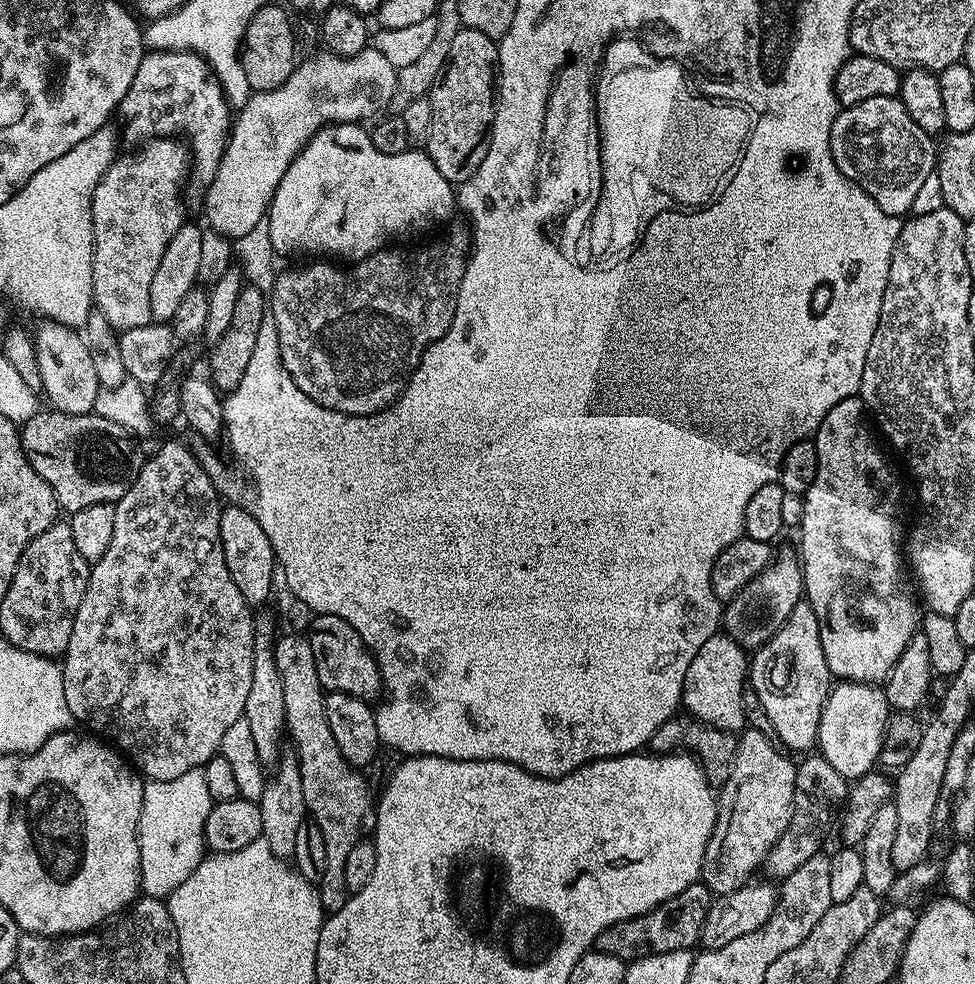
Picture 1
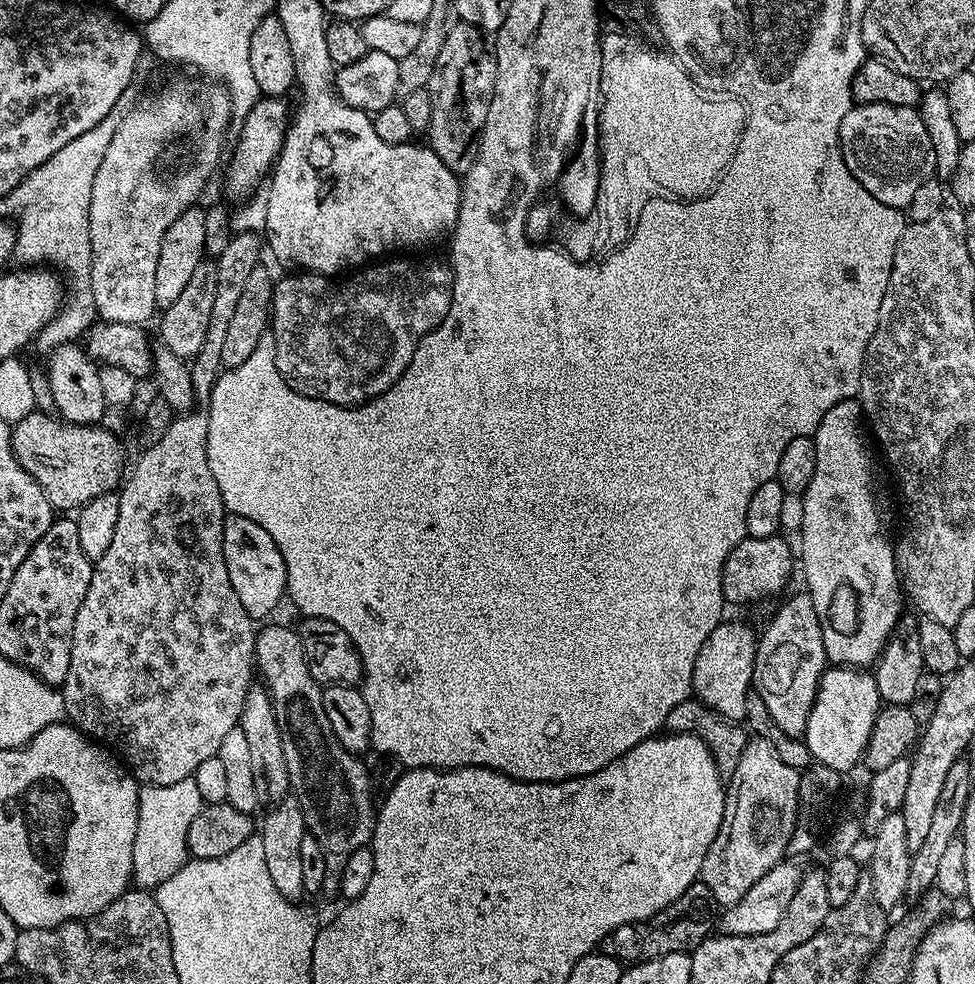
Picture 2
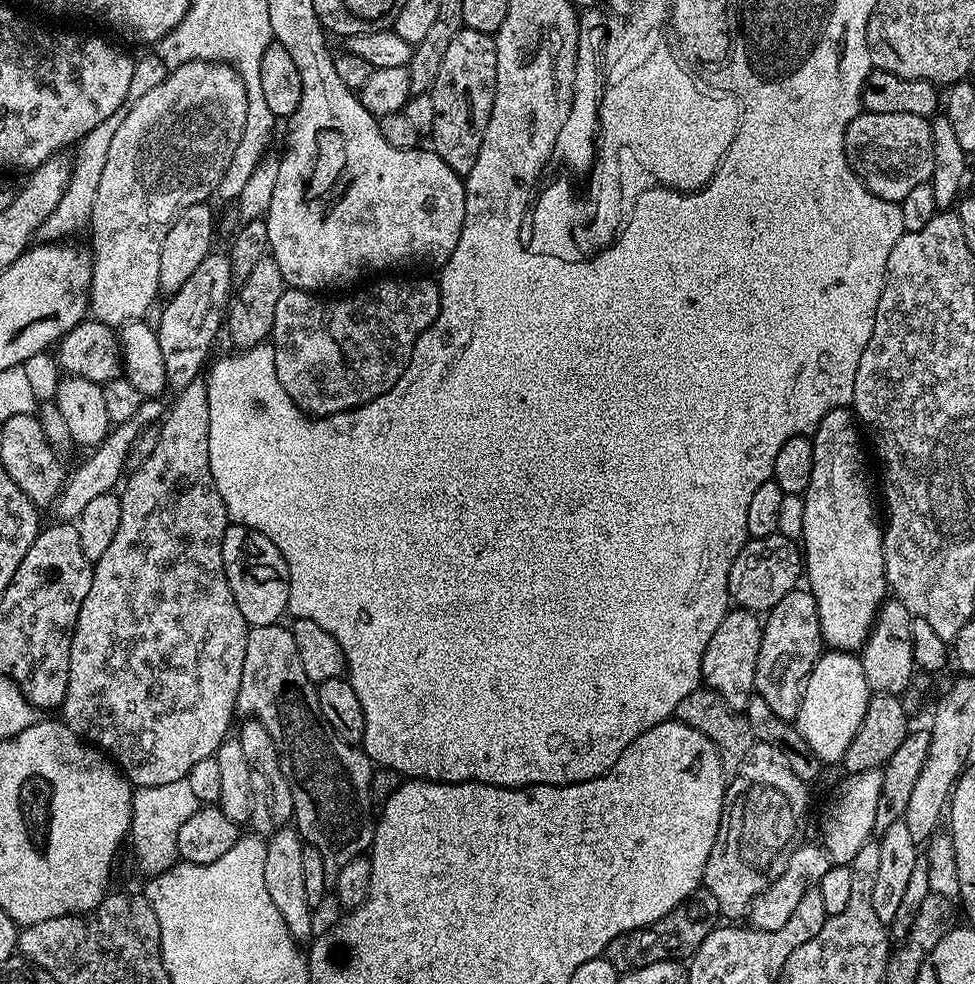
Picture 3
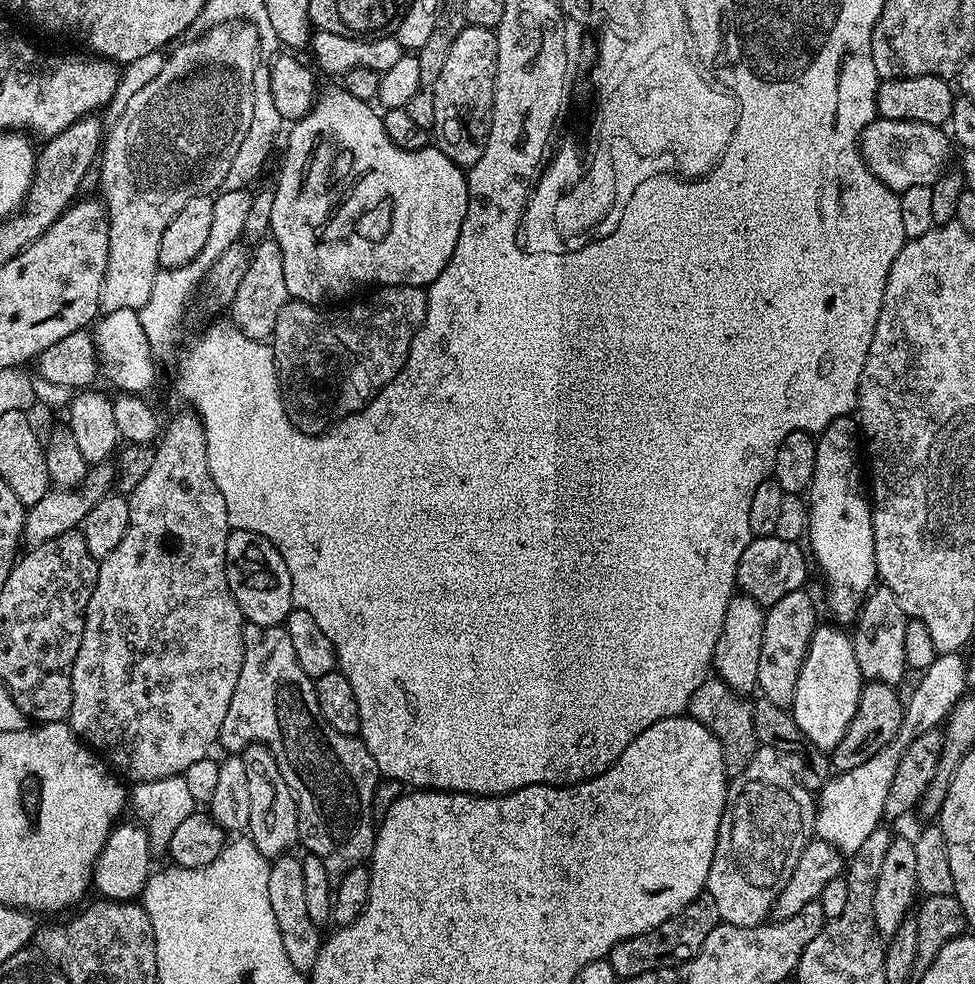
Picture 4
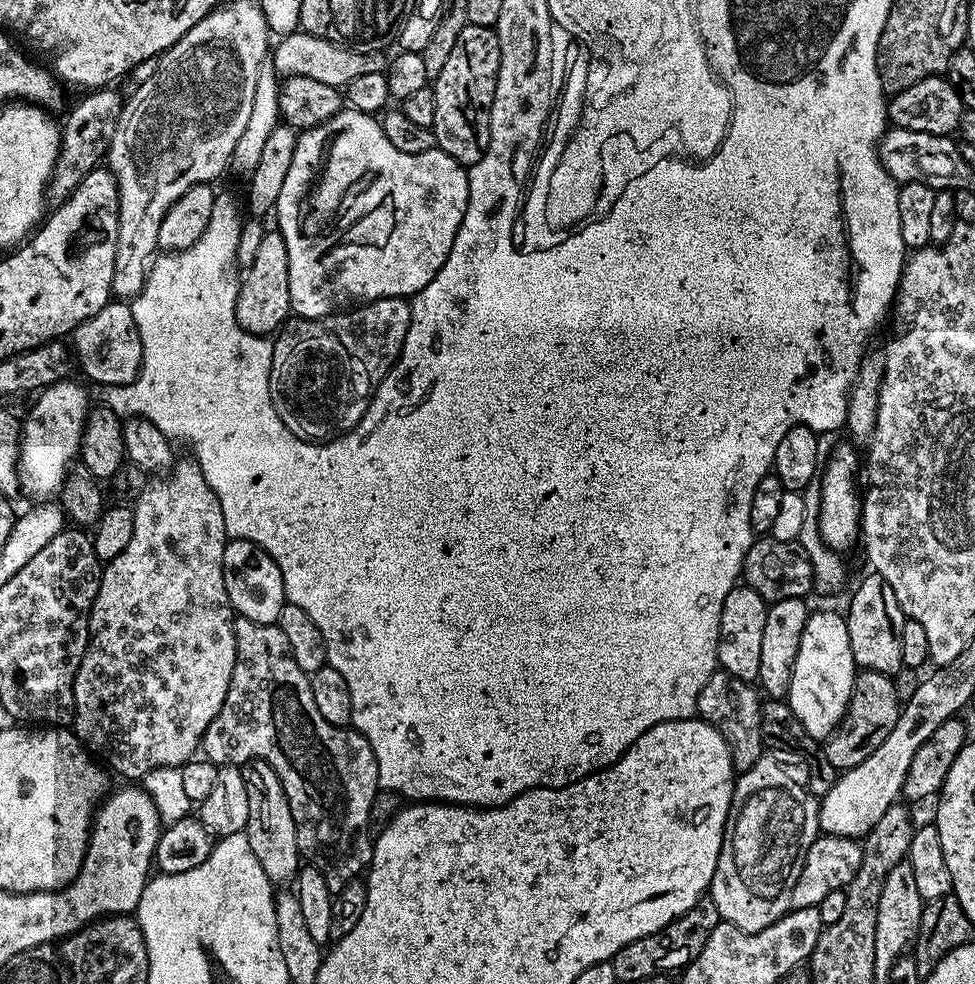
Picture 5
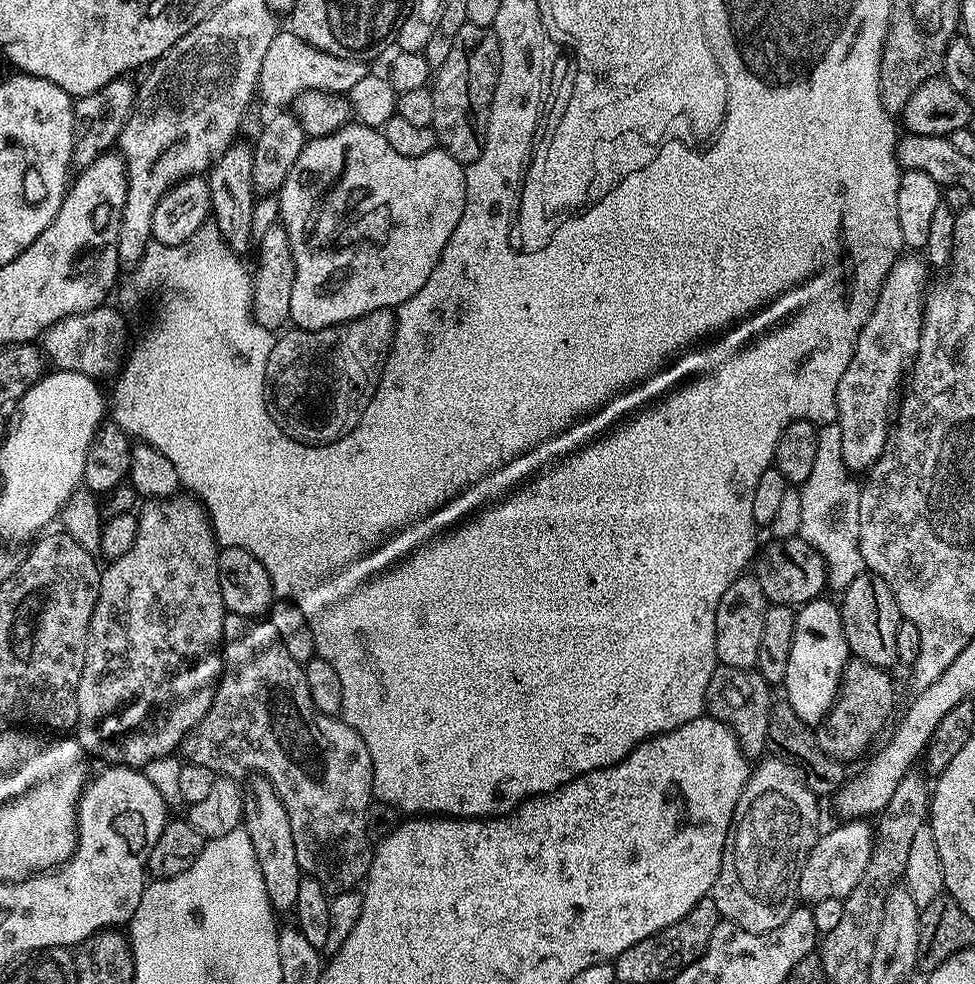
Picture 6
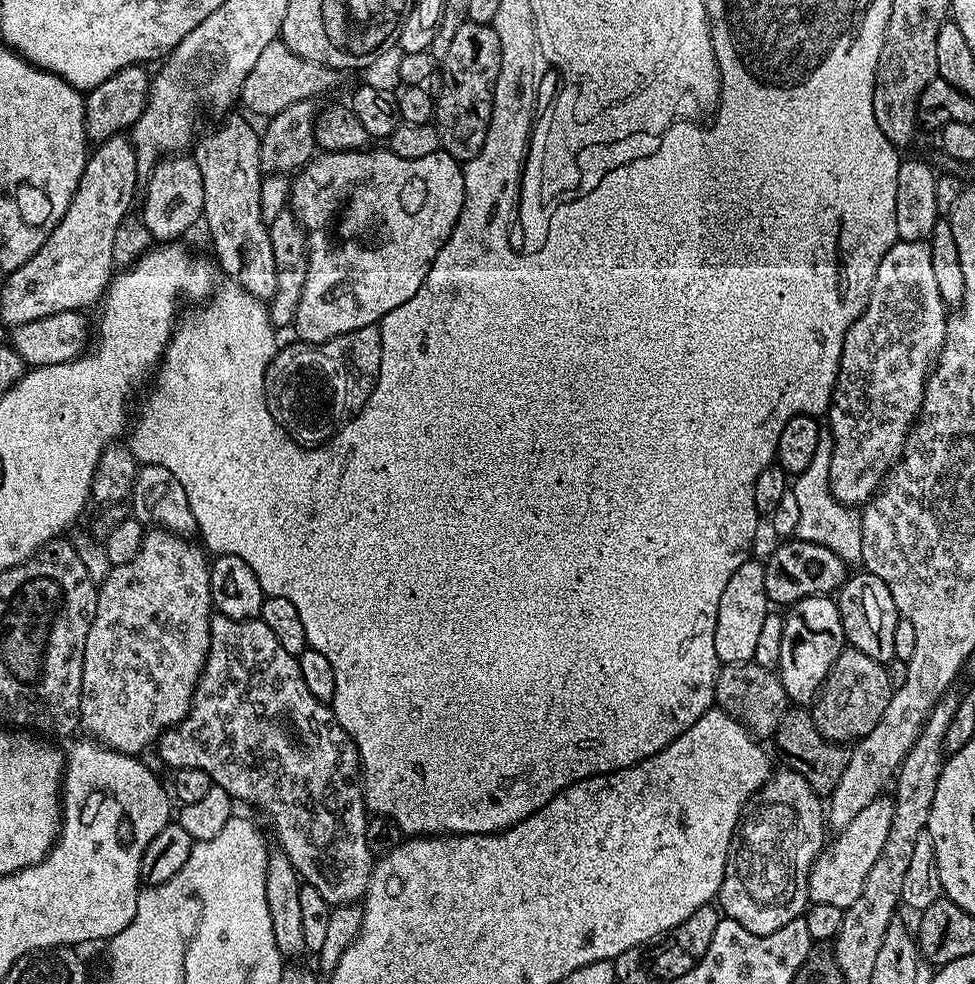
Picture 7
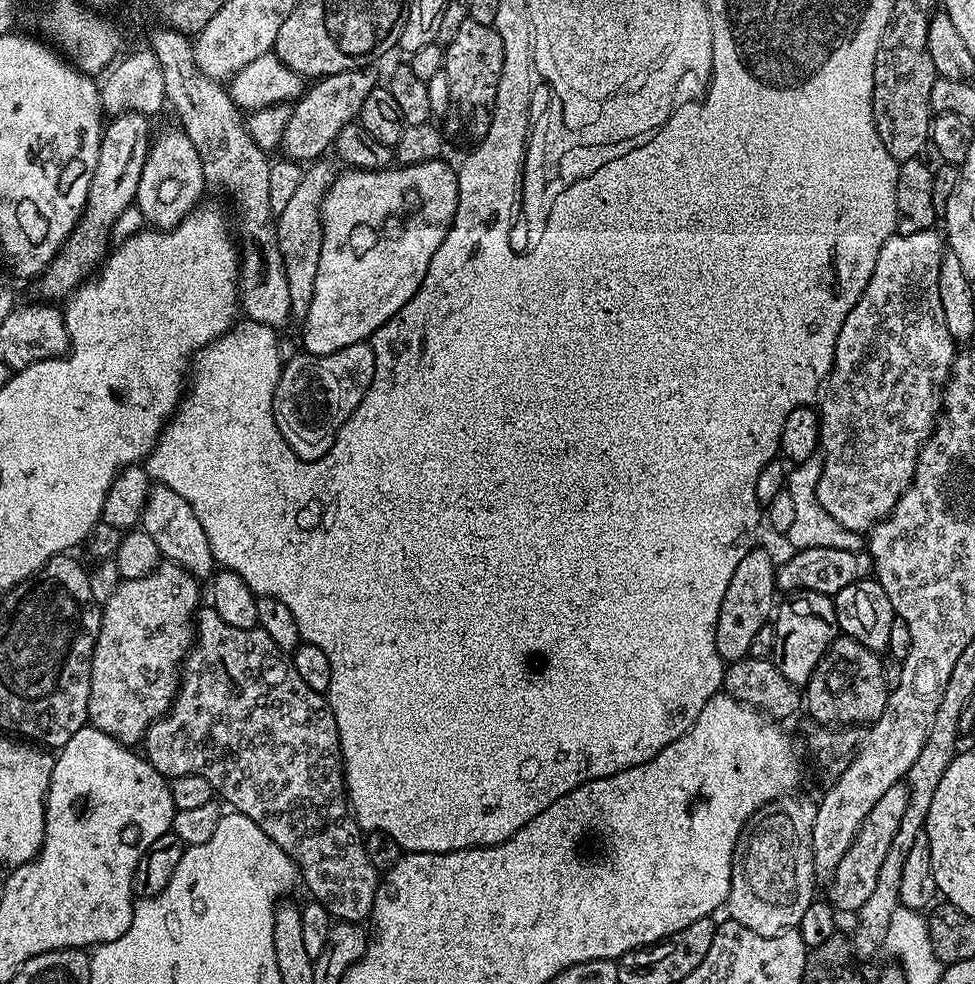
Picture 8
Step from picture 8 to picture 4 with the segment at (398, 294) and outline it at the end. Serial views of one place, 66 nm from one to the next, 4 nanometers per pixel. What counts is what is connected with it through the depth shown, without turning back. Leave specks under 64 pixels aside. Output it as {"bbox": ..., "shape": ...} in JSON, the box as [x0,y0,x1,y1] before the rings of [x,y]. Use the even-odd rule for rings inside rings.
{"bbox":[270,86,468,306],"shape":[[[342,86],[328,88],[319,93],[316,103],[301,120],[295,121],[287,129],[288,149],[284,152],[284,165],[280,168],[280,177],[276,180],[276,188],[273,196],[273,218],[270,236],[278,242],[282,250],[282,270],[286,274],[286,290],[289,297],[294,300],[301,300],[306,304],[317,306],[327,305],[329,302],[340,302],[343,296],[364,288],[367,284],[372,286],[387,286],[399,288],[424,288],[432,284],[446,270],[450,258],[454,254],[454,246],[458,246],[458,234],[462,230],[462,222],[466,218],[468,209],[468,178],[465,169],[459,168],[454,161],[446,158],[439,148],[429,146],[422,150],[402,150],[386,138],[383,115],[369,101],[362,98],[354,98]]]}

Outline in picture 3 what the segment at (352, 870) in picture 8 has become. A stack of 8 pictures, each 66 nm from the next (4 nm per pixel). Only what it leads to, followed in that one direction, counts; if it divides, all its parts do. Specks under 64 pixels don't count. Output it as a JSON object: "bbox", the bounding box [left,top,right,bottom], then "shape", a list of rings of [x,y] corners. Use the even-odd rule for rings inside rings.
{"bbox":[236,623,374,885],"shape":[[[278,623],[249,631],[236,710],[241,717],[259,720],[274,738],[290,786],[294,827],[307,847],[322,854],[326,882],[335,885],[338,870],[372,847],[374,760],[363,747],[342,739],[322,714],[316,685],[302,670],[291,627]]]}

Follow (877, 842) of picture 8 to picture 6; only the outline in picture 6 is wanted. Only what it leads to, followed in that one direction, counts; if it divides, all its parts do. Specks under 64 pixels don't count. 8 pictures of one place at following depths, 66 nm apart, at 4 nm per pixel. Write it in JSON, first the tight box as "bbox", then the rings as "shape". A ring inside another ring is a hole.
{"bbox":[798,819,874,905],"shape":[[[867,819],[850,820],[837,823],[837,825],[837,828],[830,829],[825,836],[824,833],[817,835],[816,845],[813,846],[806,858],[806,866],[802,866],[798,890],[800,891],[800,900],[807,902],[809,905],[822,902],[822,898],[843,900],[844,897],[849,896],[854,890],[854,886],[858,886],[858,881],[862,879],[862,873],[866,870],[866,862],[870,862],[874,835],[873,825]]]}

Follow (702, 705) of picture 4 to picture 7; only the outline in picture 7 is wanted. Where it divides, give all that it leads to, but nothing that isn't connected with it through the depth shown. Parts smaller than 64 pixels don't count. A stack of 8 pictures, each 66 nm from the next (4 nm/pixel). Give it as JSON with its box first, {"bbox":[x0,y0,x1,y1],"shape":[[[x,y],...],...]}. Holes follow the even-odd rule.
{"bbox":[715,662,790,738],"shape":[[[755,662],[725,664],[716,676],[715,707],[730,714],[757,738],[775,737],[782,718],[790,707],[786,690],[773,669],[763,668]]]}

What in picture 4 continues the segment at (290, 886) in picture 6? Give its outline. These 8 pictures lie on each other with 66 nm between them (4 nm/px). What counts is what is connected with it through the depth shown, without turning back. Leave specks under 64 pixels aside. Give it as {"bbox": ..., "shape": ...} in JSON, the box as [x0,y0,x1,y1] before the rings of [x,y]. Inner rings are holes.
{"bbox":[242,744,297,862],"shape":[[[247,744],[242,759],[250,790],[250,822],[246,835],[254,842],[254,846],[258,846],[258,854],[271,862],[276,857],[285,855],[292,843],[297,843],[296,799],[290,786],[286,786],[286,778],[282,778],[282,770],[278,770],[274,754],[265,744]]]}

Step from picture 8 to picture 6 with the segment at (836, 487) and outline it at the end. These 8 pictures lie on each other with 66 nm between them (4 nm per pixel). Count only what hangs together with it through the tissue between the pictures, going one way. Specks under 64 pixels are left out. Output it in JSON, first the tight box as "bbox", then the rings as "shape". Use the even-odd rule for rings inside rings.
{"bbox":[834,254,930,473],"shape":[[[916,254],[901,255],[894,262],[882,282],[874,310],[858,334],[850,366],[846,366],[846,374],[842,374],[842,382],[838,382],[834,423],[842,426],[842,458],[849,473],[867,473],[888,444],[902,385],[920,345],[924,298],[930,284],[928,272],[929,265]]]}

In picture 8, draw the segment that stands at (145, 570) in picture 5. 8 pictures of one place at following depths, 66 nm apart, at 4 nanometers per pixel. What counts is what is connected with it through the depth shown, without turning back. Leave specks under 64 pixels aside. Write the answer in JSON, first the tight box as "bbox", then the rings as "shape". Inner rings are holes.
{"bbox":[88,562,201,746],"shape":[[[161,562],[142,578],[121,580],[102,606],[100,629],[90,666],[90,702],[88,724],[102,730],[110,738],[125,746],[136,746],[143,741],[148,727],[165,716],[180,689],[182,665],[194,643],[194,621],[201,607],[200,584],[182,566]]]}

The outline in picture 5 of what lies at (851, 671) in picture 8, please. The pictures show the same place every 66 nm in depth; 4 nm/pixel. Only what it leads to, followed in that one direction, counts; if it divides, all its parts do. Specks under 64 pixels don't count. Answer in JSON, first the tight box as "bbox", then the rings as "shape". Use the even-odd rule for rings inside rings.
{"bbox":[822,671,902,770],"shape":[[[857,671],[854,688],[850,694],[850,702],[840,725],[823,741],[822,751],[826,762],[838,770],[858,766],[858,762],[866,762],[882,742],[894,730],[894,722],[898,722],[902,703],[895,693],[893,677],[881,672]]]}

